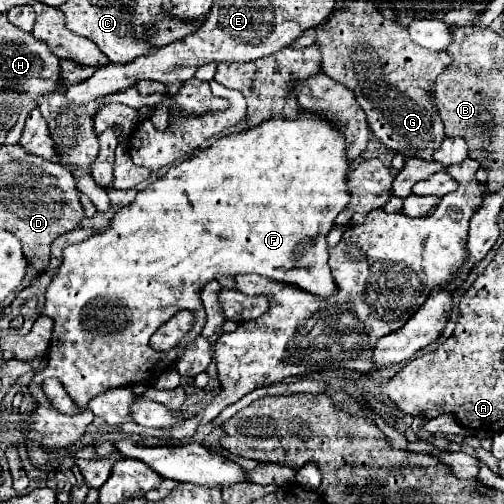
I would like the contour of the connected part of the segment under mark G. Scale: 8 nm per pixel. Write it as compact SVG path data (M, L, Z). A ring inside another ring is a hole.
M347 1L347 5L337 11L329 21L317 25L317 41L321 49L321 67L323 73L331 79L349 87L359 105L363 107L373 135L393 151L399 151L403 157L421 157L433 161L433 153L439 149L439 143L445 139L443 123L435 107L435 79L451 63L449 55L439 51L429 51L415 45L407 33L407 27L383 17L367 1Z

